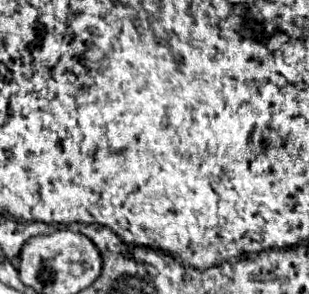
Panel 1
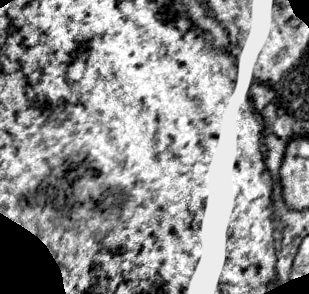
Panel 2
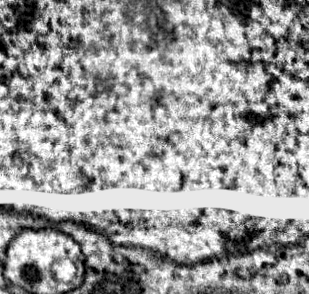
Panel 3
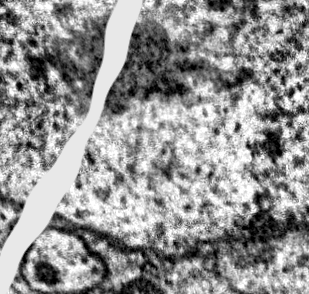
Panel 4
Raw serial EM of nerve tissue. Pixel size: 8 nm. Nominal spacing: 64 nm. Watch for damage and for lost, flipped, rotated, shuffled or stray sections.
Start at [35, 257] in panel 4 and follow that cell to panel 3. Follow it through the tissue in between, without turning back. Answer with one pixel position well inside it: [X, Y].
[29, 260]

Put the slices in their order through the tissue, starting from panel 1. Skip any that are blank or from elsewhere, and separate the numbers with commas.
1, 3, 2, 4

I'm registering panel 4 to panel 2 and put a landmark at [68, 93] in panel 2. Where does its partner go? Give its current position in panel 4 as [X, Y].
[240, 99]

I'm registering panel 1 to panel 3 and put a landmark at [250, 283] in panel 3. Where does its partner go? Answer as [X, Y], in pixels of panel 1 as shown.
[259, 284]

